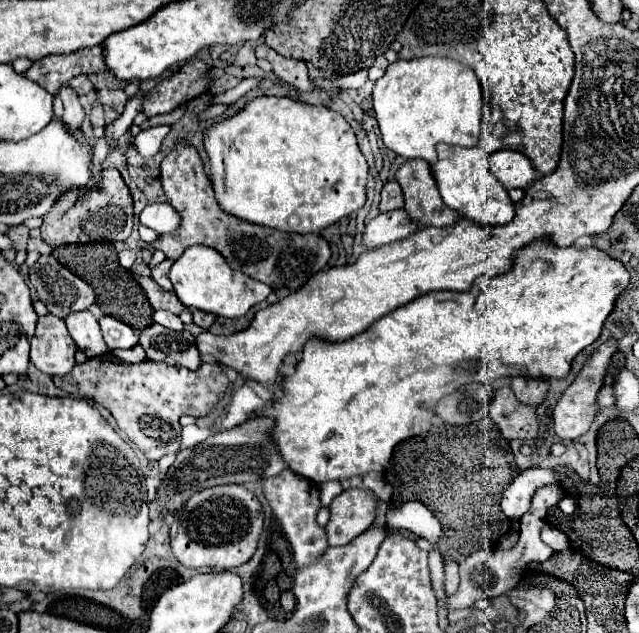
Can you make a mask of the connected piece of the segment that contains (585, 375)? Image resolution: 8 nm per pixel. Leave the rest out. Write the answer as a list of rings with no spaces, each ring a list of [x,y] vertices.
[[[615,341],[603,343],[593,353],[593,357],[585,363],[585,367],[581,369],[577,379],[565,389],[565,393],[557,401],[557,405],[553,409],[553,429],[555,429],[557,437],[561,437],[561,439],[577,439],[579,435],[583,435],[589,429],[589,425],[591,425],[591,421],[593,421],[593,417],[597,413],[595,395],[601,389],[601,383],[603,383],[603,377],[605,377],[605,369],[607,369],[607,363],[609,363],[613,351],[615,351]]]

